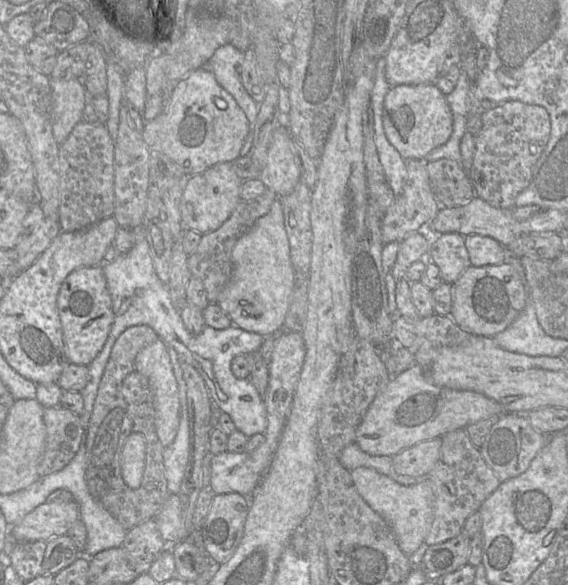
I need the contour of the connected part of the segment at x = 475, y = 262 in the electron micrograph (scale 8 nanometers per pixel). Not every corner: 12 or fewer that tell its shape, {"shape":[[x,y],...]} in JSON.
{"shape":[[477,234],[465,236],[471,266],[506,262],[507,247]]}

